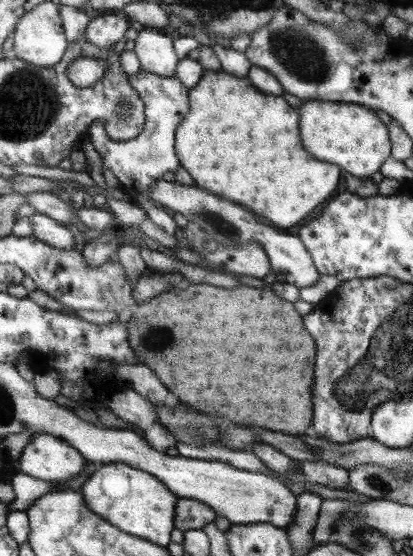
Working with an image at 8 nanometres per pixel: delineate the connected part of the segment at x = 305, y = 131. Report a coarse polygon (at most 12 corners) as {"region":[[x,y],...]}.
{"region":[[354,103],[301,105],[316,159],[370,178],[390,157],[388,127]]}

